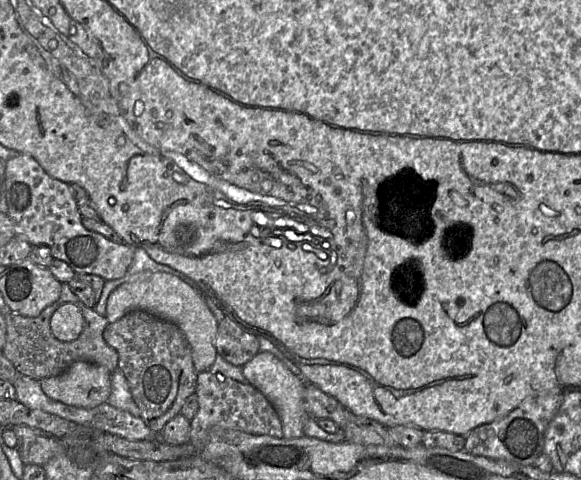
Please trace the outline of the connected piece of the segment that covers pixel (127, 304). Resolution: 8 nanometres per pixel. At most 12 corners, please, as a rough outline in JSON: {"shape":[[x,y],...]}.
{"shape":[[139,272],[109,295],[113,323],[135,310],[177,325],[196,371],[217,355],[218,322],[194,288]]}

